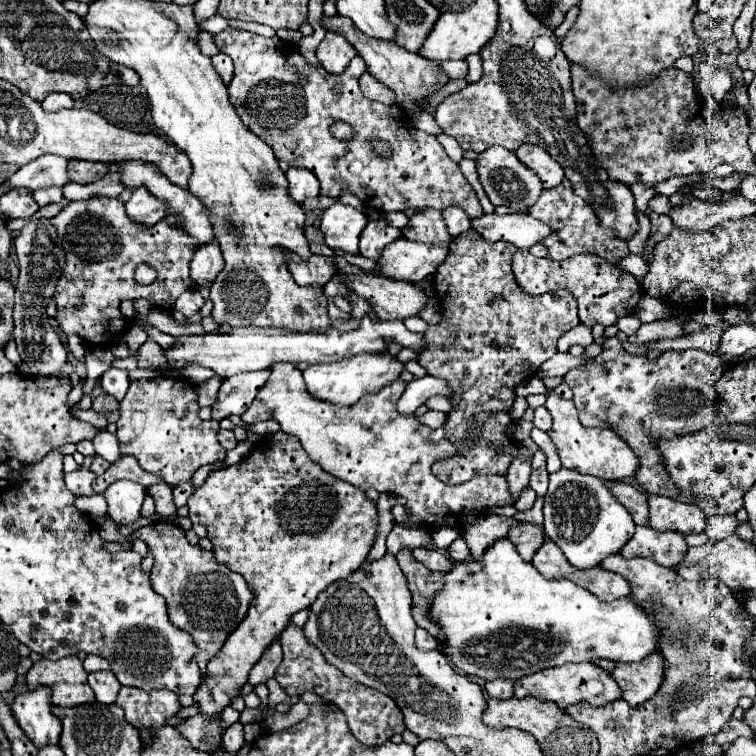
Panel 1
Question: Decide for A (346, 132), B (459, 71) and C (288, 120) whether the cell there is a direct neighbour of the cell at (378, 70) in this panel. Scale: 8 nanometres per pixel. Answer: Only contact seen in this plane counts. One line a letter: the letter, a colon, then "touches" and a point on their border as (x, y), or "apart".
A: apart
B: touches (444, 71)
C: touches (364, 61)

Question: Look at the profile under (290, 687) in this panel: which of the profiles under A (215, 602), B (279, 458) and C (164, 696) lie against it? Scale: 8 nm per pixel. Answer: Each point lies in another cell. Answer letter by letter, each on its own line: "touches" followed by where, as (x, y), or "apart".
A: apart
B: touches (283, 628)
C: apart

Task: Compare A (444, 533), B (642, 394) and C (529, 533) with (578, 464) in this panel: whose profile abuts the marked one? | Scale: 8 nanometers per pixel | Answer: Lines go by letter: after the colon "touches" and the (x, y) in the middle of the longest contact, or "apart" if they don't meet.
A: apart
B: touches (612, 430)
C: apart

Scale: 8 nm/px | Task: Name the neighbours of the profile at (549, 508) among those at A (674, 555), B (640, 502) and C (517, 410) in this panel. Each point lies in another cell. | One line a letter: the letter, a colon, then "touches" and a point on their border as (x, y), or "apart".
A: touches (628, 539)
B: touches (621, 502)
C: apart

